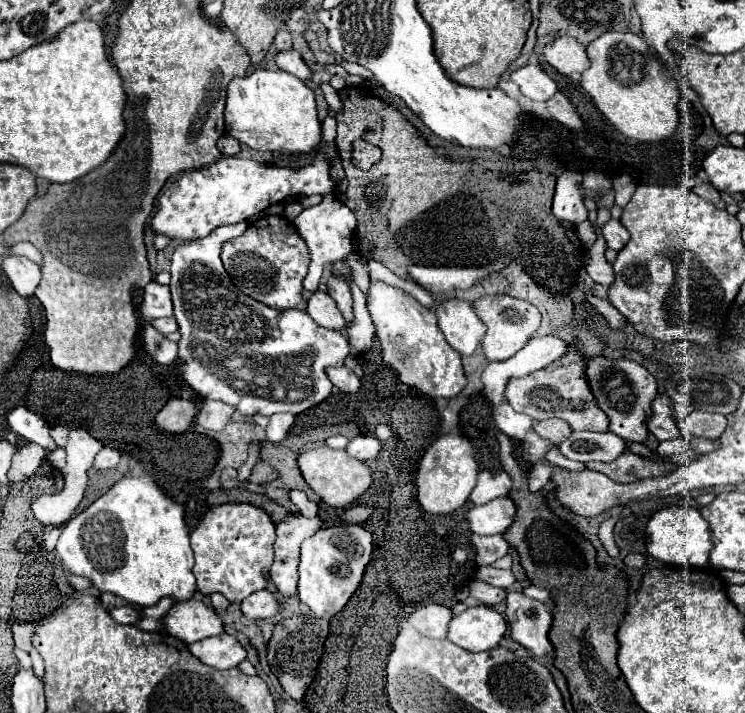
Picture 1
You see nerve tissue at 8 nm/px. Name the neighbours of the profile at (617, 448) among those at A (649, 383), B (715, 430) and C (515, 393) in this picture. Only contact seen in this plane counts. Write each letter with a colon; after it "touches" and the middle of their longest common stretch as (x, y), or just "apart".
A: touches (617, 434)
B: apart
C: touches (591, 430)

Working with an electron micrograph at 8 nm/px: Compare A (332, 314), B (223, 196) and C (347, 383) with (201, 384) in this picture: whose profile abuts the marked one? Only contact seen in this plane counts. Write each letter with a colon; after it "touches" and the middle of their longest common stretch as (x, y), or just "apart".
A: touches (322, 325)
B: touches (214, 229)
C: touches (328, 375)

